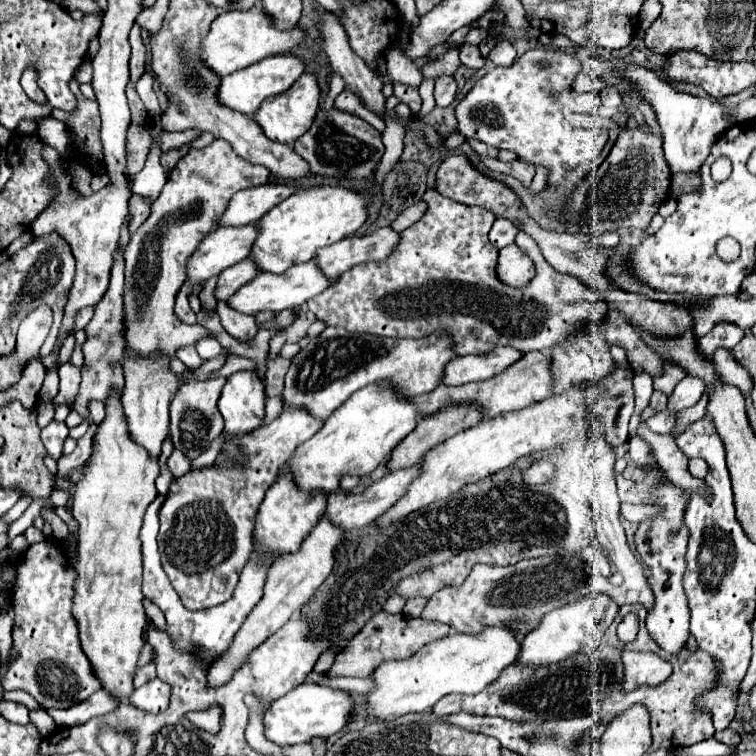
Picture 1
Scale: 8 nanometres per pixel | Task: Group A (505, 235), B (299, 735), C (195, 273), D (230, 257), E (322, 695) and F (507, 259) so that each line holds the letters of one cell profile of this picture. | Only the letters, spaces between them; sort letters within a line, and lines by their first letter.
A
B E
C D
F

